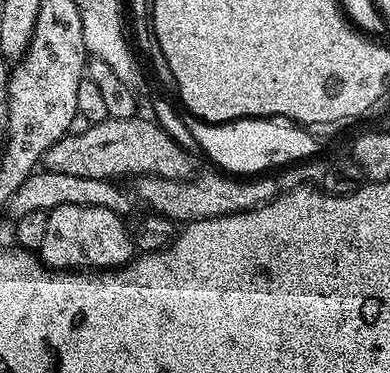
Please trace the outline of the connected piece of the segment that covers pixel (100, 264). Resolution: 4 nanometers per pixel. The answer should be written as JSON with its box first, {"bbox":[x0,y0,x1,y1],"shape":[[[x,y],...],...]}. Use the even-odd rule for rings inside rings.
{"bbox":[38,203,134,271],"shape":[[[66,203],[62,207],[49,209],[46,219],[46,236],[42,239],[38,256],[53,271],[99,271],[127,265],[134,256],[134,237],[124,226],[125,218],[106,207],[82,207]]]}

